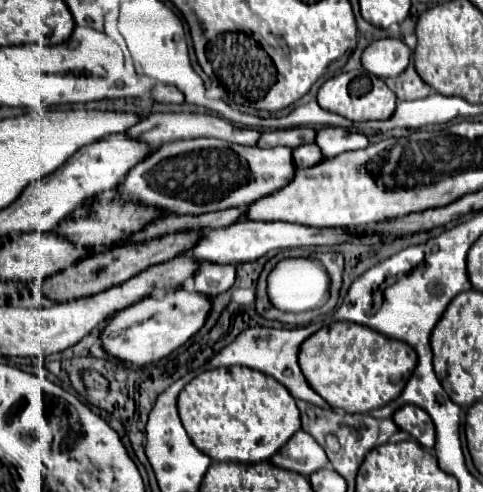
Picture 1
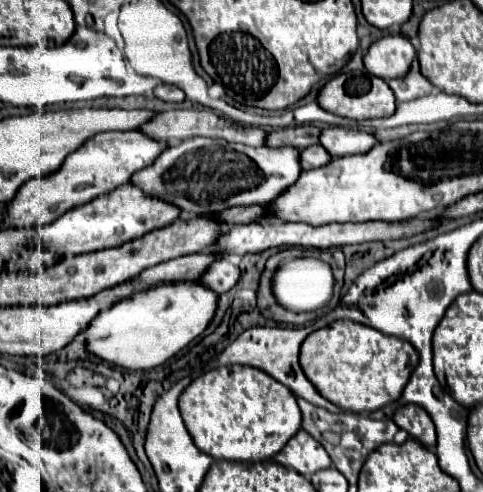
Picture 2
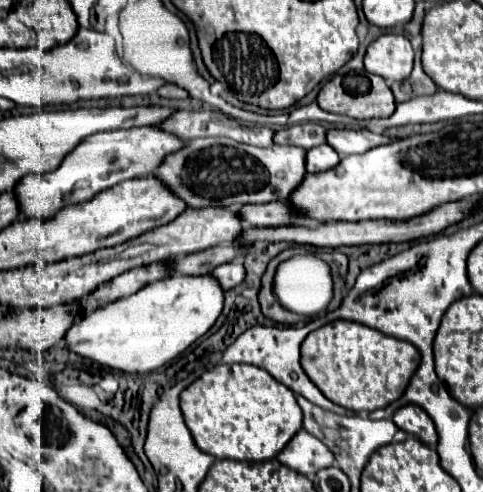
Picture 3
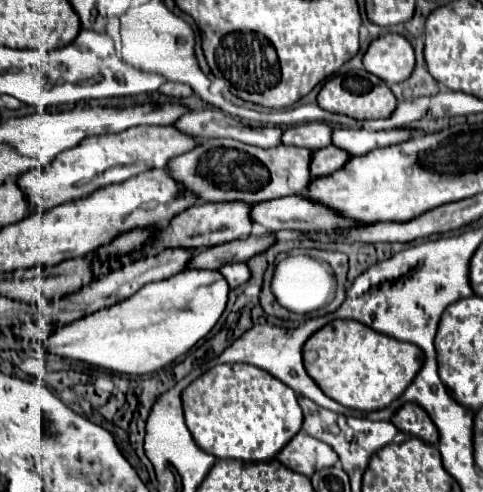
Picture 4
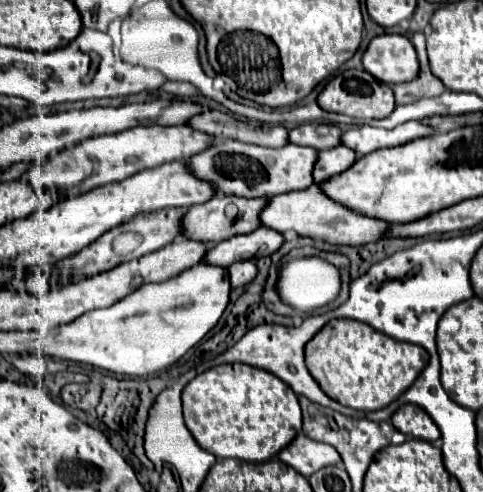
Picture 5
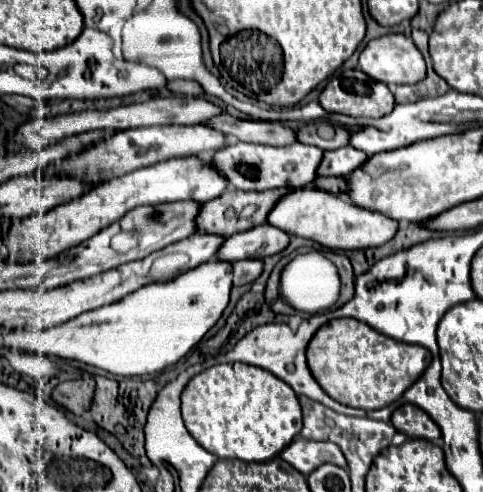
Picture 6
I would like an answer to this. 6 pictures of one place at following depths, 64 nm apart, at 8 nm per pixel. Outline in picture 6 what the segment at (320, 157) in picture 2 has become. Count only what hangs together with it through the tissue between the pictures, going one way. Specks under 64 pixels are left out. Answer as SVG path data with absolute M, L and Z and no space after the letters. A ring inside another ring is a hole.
M352 146L324 152L318 174L320 176L350 176L356 168L360 168L360 164L366 164L366 160L368 160L368 154Z

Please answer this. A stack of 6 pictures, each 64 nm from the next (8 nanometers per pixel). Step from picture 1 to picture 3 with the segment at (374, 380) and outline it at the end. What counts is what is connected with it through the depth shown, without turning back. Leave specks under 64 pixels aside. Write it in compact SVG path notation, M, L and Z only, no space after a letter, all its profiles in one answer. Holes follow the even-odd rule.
M334 320L302 342L302 368L320 392L354 412L372 412L398 400L420 366L420 352L410 342L386 336L358 322Z

